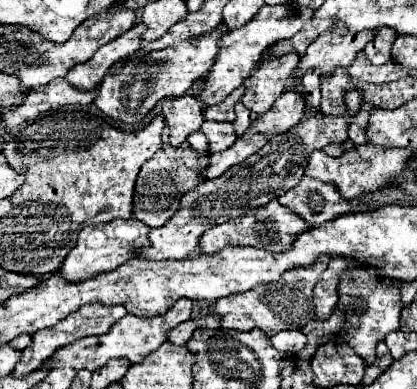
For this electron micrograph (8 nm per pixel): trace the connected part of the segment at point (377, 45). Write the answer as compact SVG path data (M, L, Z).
M379 29L377 37L365 47L365 55L373 65L383 65L391 59L391 45L399 33L393 33L393 29Z

